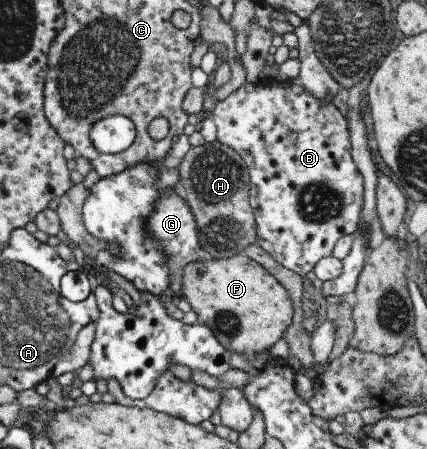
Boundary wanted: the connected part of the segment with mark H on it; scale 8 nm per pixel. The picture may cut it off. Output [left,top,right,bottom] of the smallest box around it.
[178,140,256,259]

